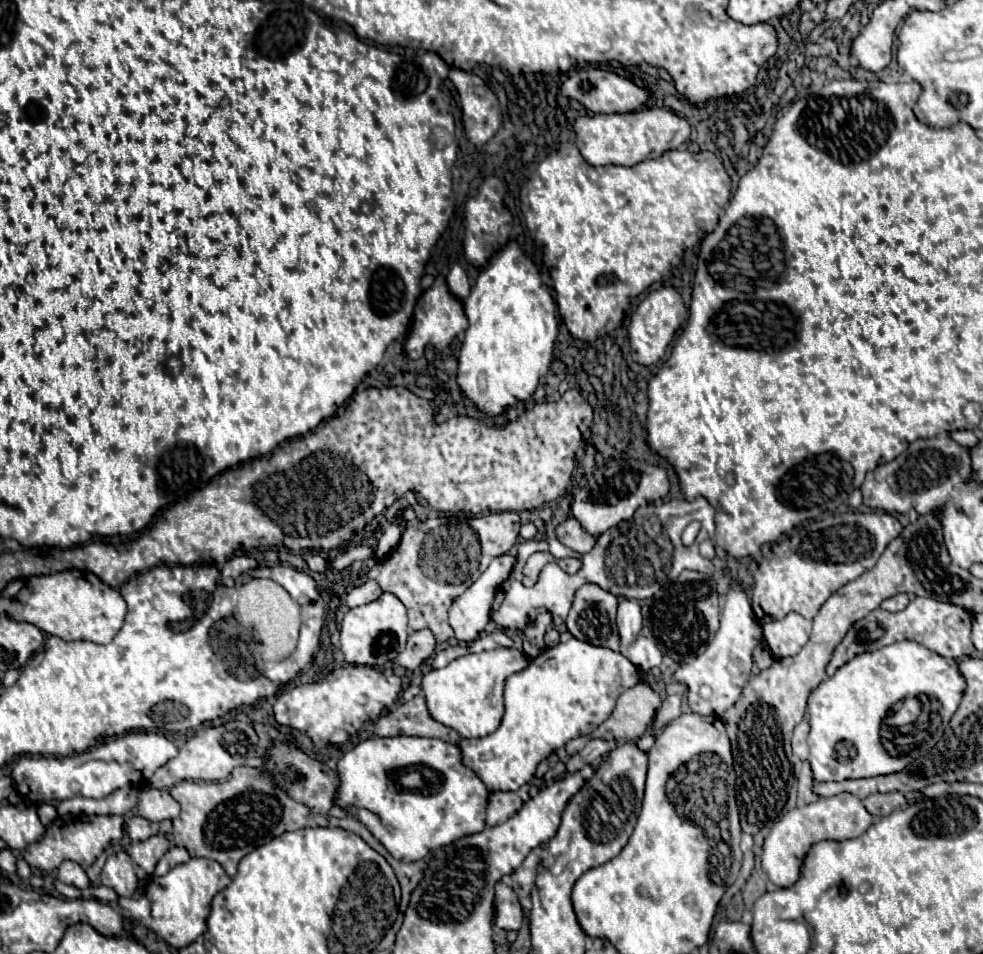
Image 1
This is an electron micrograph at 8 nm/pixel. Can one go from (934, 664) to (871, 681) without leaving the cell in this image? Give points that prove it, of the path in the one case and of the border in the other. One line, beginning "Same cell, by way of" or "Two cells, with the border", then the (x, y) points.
Same cell, by way of (902, 682)

